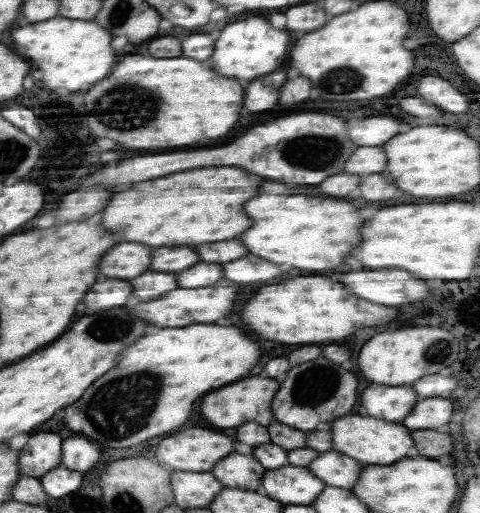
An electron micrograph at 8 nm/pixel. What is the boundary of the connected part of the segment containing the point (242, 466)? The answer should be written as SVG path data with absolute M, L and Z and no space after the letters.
M231 454L231 458L223 458L213 474L219 474L223 478L226 488L241 488L241 490L257 490L261 488L263 480L261 476L266 476L265 468L253 458L253 456L243 456L243 454Z

